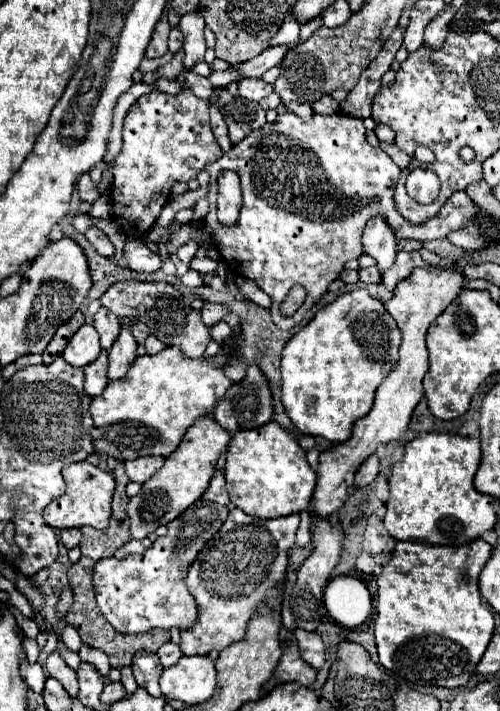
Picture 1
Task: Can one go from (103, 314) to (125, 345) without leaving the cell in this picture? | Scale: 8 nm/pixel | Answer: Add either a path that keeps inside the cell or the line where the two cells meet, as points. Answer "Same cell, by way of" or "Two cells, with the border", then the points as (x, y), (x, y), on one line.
Two cells, with the border (108, 352), (110, 352), (110, 349), (114, 346), (114, 343), (118, 338), (118, 335), (120, 335), (122, 321)

